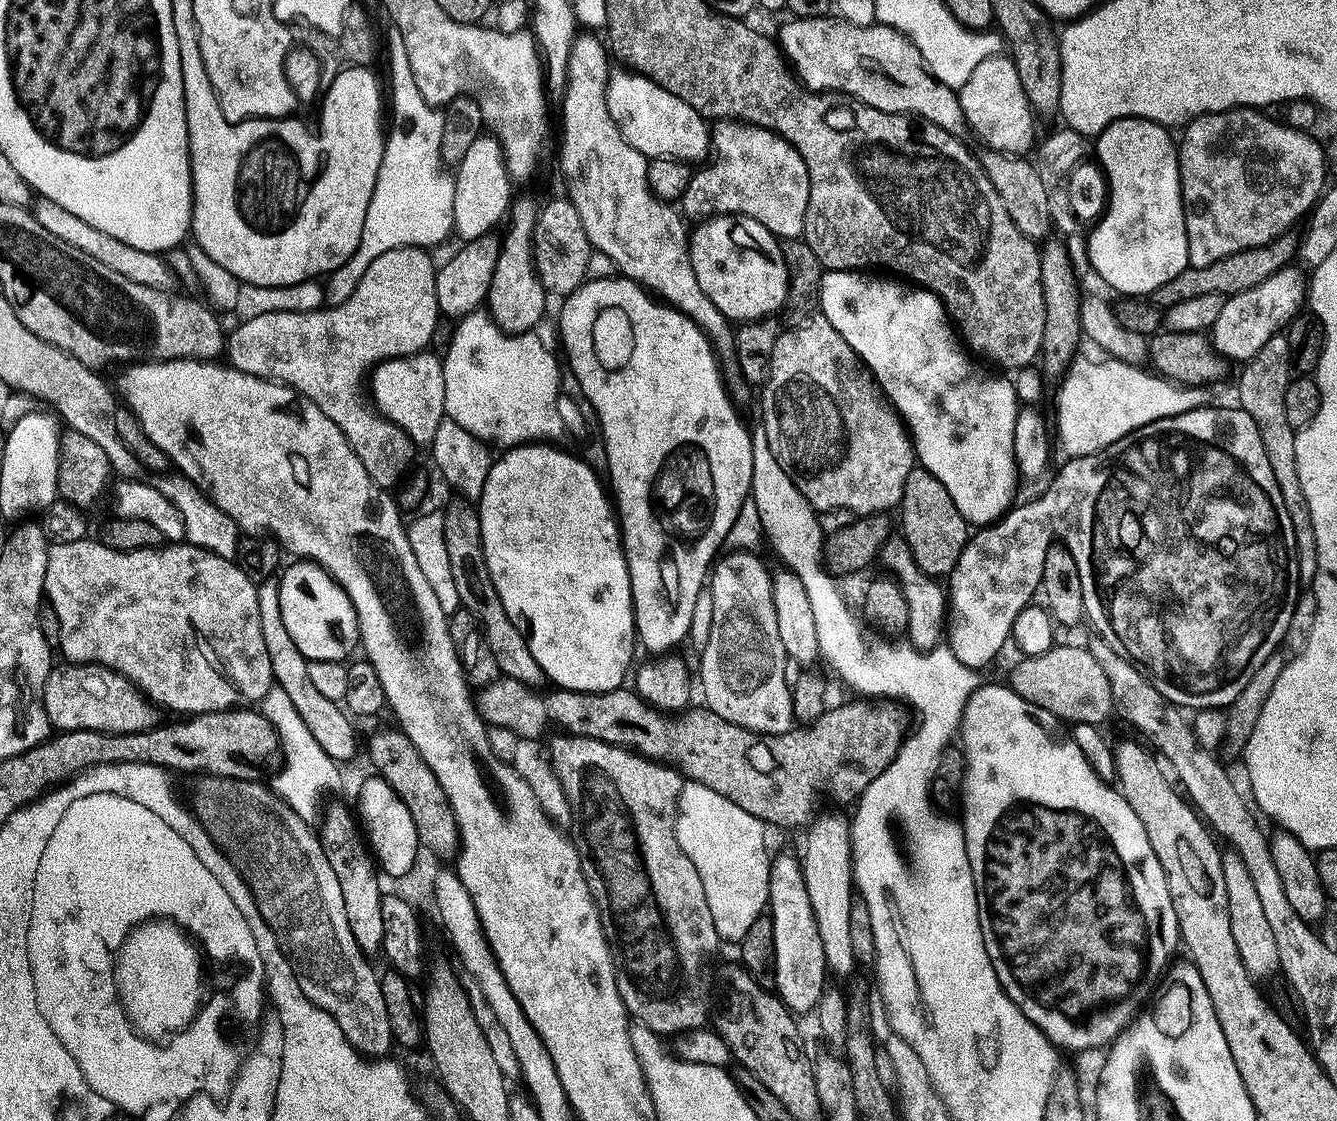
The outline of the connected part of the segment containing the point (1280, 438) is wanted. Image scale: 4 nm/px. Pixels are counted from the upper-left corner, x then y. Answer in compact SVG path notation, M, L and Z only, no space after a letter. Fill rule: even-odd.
M1281 334L1270 338L1262 350L1253 360L1243 365L1244 373L1240 376L1239 407L1244 409L1250 418L1254 418L1254 426L1258 426L1258 434L1262 434L1262 446L1266 446L1266 458L1270 458L1270 470L1274 470L1274 482L1278 482L1278 490L1282 490L1282 502L1286 502L1286 511L1290 513L1290 522L1294 522L1294 538L1296 539L1296 553L1298 554L1298 574L1301 581L1315 581L1318 574L1318 538L1314 534L1314 522L1310 514L1310 506L1306 502L1306 490L1302 490L1302 478L1298 474L1298 446L1297 429L1290 426L1290 417L1286 415L1286 390L1292 385L1294 369L1290 342L1287 335Z

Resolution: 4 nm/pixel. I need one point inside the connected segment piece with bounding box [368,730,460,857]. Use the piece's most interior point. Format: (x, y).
(406, 772)

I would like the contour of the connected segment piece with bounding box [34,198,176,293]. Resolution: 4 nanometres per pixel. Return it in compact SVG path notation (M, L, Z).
M43 198L35 201L34 215L49 234L54 234L54 238L62 238L62 242L82 250L82 254L90 254L90 258L102 262L102 266L114 270L114 274L122 274L130 278L130 282L138 282L138 286L150 286L150 290L171 293L175 289L172 287L176 284L176 276L172 273L171 266L164 261L167 259L163 255L134 250L134 246L126 246L126 242L118 242L118 238L110 238L110 234L94 230L90 222L82 222L82 218L70 214L70 210L62 210L62 206Z

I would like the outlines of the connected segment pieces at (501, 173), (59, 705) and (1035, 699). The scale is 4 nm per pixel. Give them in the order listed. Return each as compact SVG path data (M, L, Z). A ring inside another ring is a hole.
M481 134L476 139L464 161L455 169L454 179L455 235L460 235L464 242L493 235L503 220L505 223L514 203L514 181L508 174L508 163L504 161L504 148L495 135Z
M100 664L53 667L45 688L45 708L57 733L101 732L125 736L161 727L161 709L125 676Z
M1057 646L1046 654L1029 656L1021 661L1012 672L1010 687L1033 708L1054 714L1068 726L1101 726L1114 716L1116 703L1112 697L1110 678L1106 678L1106 670L1102 670L1098 658L1094 658L1087 647Z

